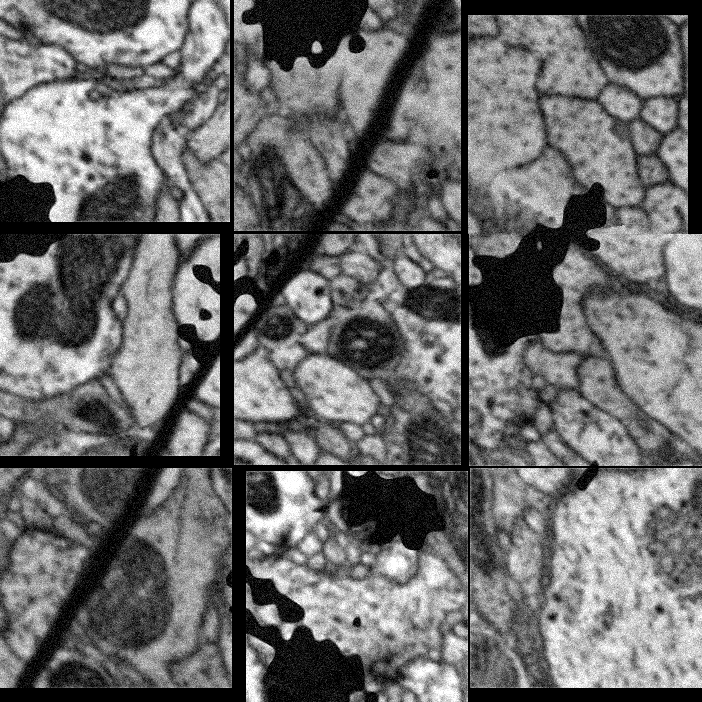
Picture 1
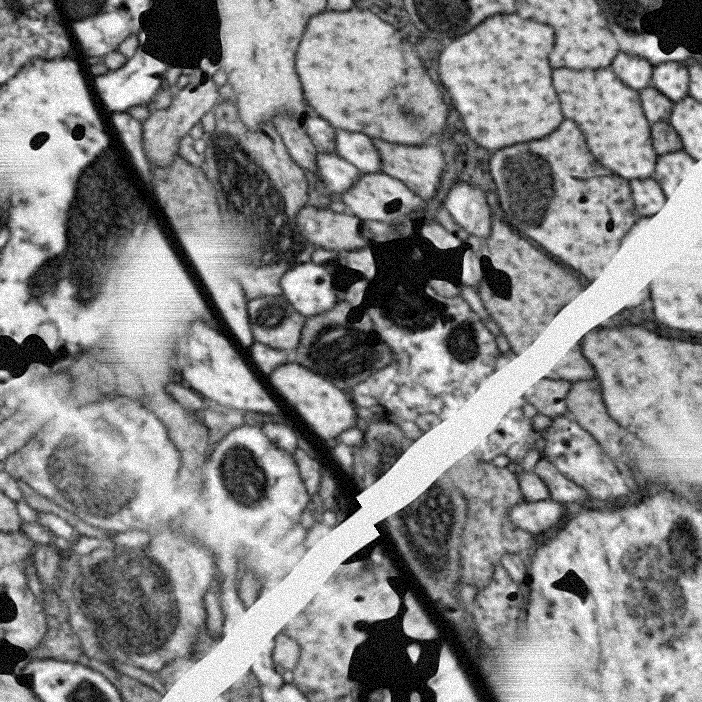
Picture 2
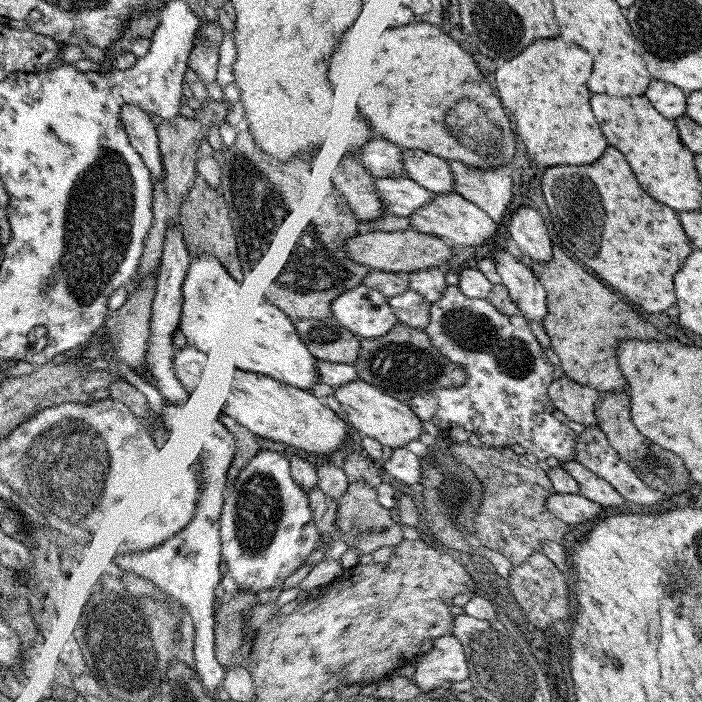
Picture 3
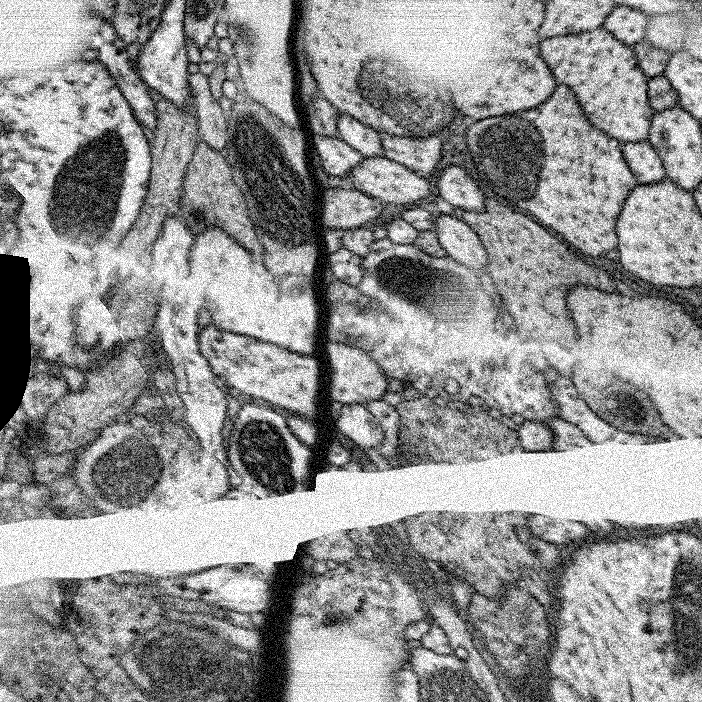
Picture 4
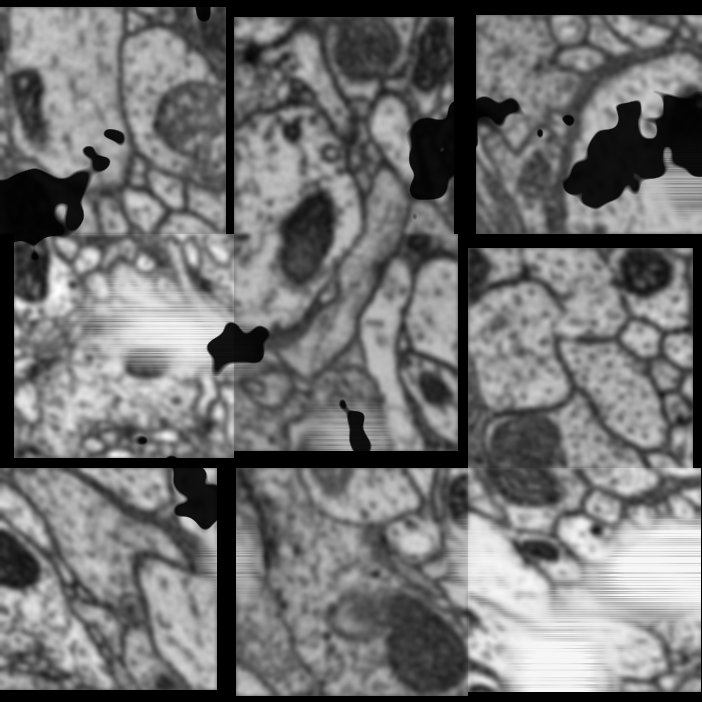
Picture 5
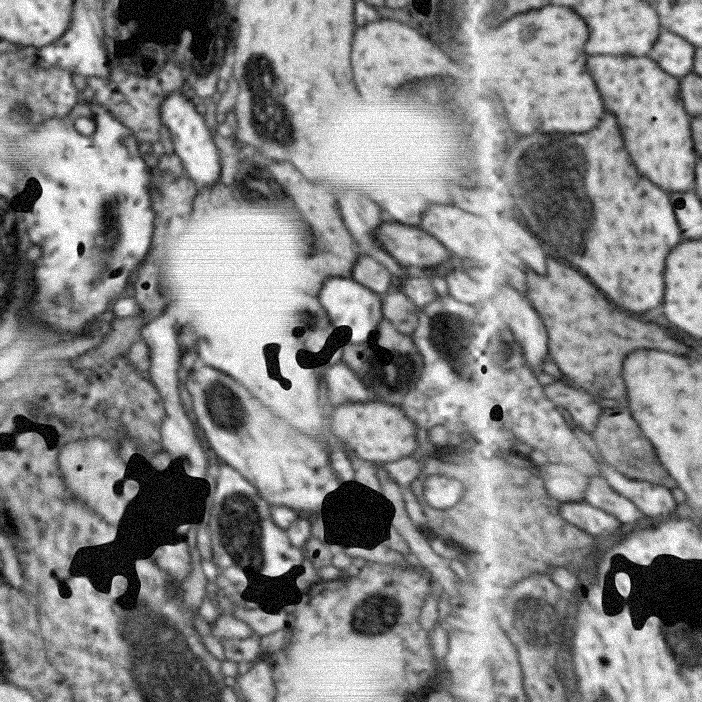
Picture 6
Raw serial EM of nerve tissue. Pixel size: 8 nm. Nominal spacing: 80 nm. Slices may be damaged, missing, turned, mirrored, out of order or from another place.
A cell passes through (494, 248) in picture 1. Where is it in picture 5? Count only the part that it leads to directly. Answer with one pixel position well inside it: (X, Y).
(94, 540)

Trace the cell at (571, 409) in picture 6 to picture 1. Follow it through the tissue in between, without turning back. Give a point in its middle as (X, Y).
(558, 368)

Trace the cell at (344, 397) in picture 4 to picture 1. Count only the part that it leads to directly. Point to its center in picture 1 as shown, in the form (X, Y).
(334, 391)

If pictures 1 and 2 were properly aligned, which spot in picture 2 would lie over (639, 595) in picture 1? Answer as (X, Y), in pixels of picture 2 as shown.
(611, 637)

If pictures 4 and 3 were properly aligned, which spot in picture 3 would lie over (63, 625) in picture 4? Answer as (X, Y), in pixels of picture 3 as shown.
(10, 580)

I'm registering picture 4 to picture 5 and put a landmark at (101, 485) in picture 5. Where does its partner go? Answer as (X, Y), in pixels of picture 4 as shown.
(555, 231)

